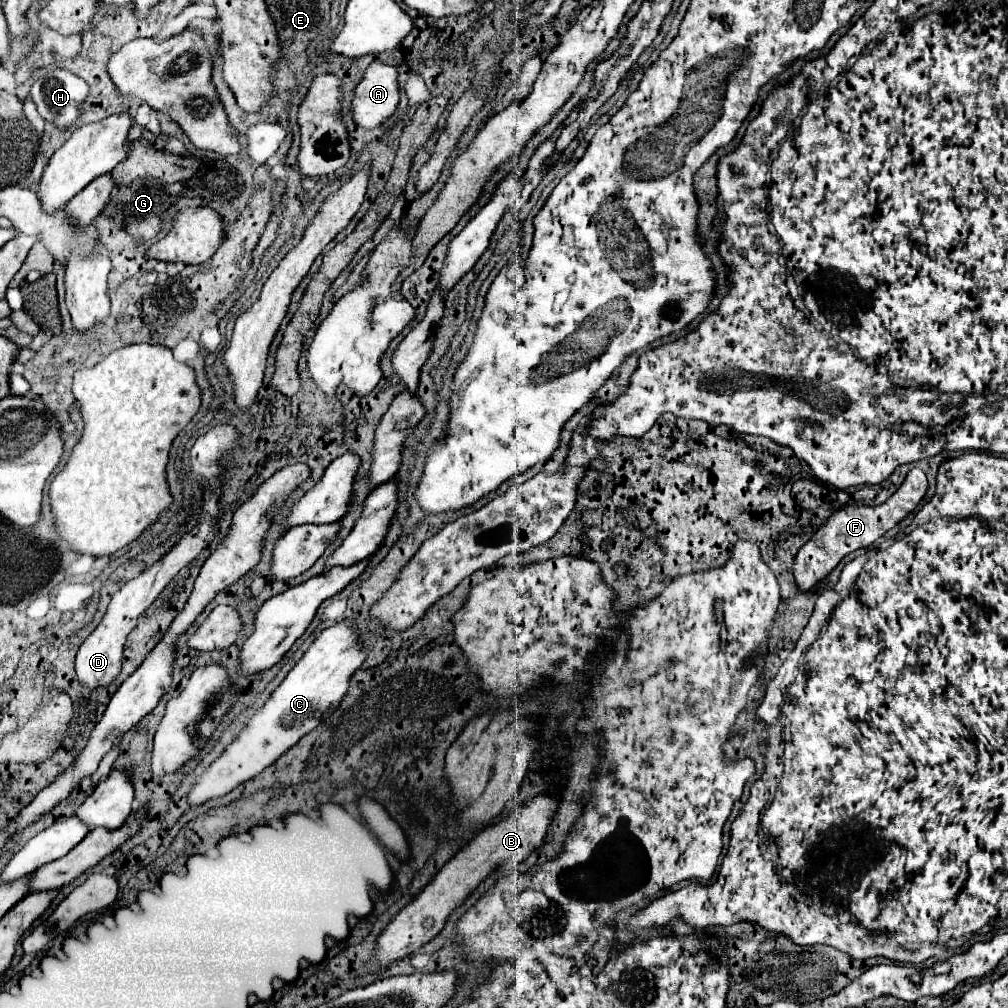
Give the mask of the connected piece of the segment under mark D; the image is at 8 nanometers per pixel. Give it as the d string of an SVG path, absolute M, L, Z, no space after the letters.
M202 513L199 519L198 526L195 527L198 534L187 534L179 540L179 544L165 554L159 562L155 562L153 566L149 566L141 576L129 580L113 598L111 604L103 616L103 620L99 622L99 626L87 636L87 640L79 646L77 652L77 660L75 660L75 672L77 672L77 680L81 686L95 690L101 686L109 686L121 672L121 662L123 662L123 644L127 640L127 634L137 626L137 618L153 604L153 600L157 598L157 594L173 580L173 576L185 568L187 564L191 564L213 540L213 536L199 536L208 535L212 524L212 518Z

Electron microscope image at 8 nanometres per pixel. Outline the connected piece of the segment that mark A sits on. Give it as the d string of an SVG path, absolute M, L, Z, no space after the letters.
M371 64L355 88L353 118L363 128L377 128L389 120L399 106L397 68L389 64Z

